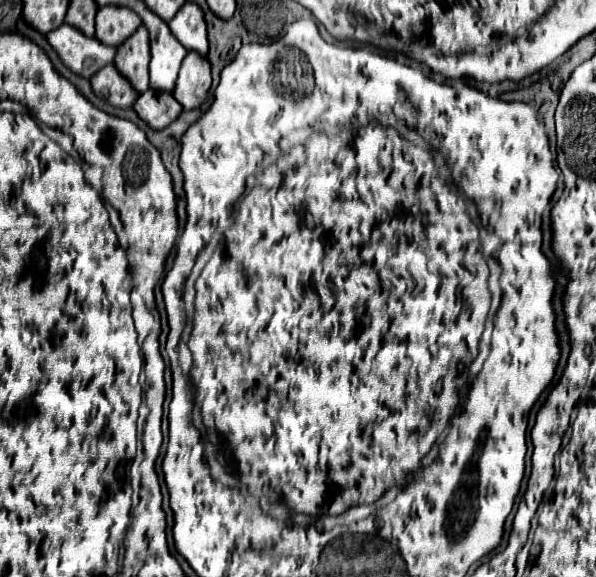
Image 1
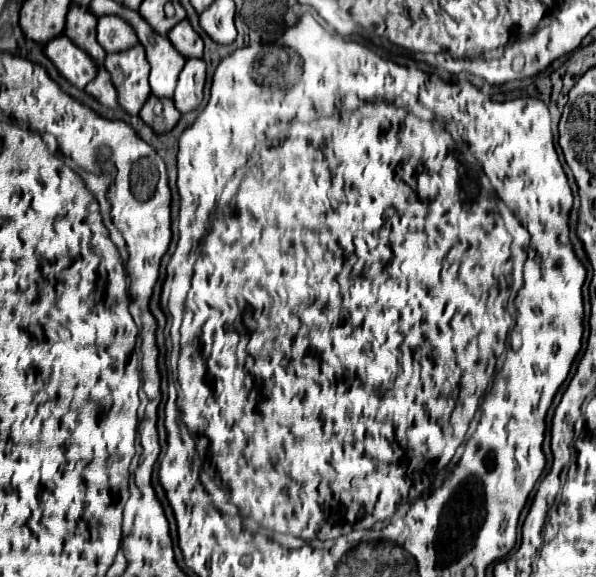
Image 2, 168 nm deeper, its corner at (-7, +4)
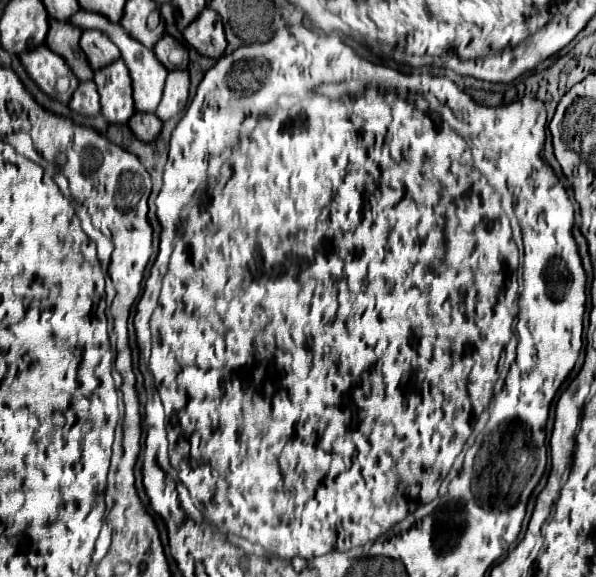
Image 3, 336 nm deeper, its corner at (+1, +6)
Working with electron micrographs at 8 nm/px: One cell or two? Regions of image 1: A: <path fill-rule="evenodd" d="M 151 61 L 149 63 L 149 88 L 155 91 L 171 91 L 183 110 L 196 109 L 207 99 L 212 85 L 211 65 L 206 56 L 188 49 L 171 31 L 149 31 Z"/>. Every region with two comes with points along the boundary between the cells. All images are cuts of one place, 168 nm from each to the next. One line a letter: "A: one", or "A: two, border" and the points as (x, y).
A: two, border (188, 51), (182, 59), (172, 91)

